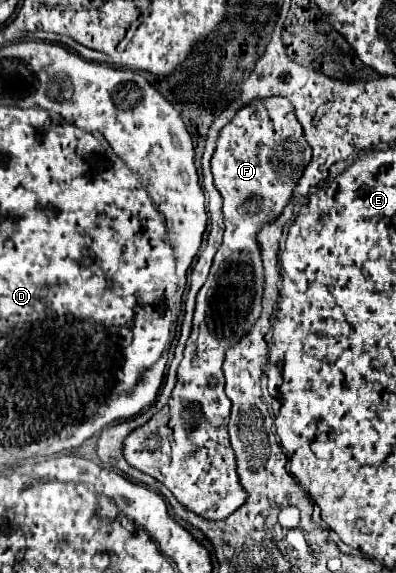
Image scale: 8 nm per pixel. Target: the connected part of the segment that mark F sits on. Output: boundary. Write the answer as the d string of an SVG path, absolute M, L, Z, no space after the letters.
M264 97L264 99L250 101L234 115L234 119L228 125L222 127L216 139L216 149L210 165L212 165L214 185L224 199L224 209L222 209L224 225L226 225L224 241L214 257L210 275L196 297L192 333L186 341L184 359L178 365L178 381L170 395L168 405L160 409L148 423L134 429L124 439L122 453L132 467L162 481L188 511L210 521L222 521L246 501L246 491L240 485L236 473L236 457L228 439L230 399L224 393L222 361L226 349L238 343L242 335L246 335L246 331L254 325L254 321L262 311L264 269L262 269L260 249L256 243L256 231L264 223L274 221L288 205L292 197L292 189L302 177L306 165L310 163L310 157L312 157L312 149L306 143L302 125L294 115L294 105L284 97Z

